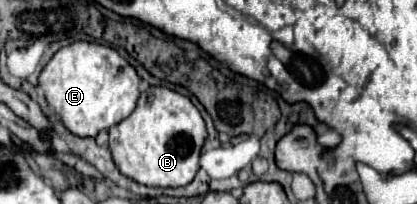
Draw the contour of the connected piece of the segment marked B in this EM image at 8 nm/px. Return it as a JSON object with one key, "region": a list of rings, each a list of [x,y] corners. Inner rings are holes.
{"region":[[[151,87],[149,91],[141,93],[135,111],[109,129],[109,149],[121,175],[149,187],[183,187],[193,181],[199,169],[199,153],[205,137],[205,121],[189,97],[179,95],[167,87]],[[147,95],[155,95],[151,103],[147,103]]]}

